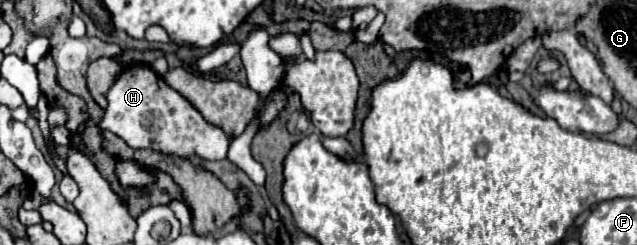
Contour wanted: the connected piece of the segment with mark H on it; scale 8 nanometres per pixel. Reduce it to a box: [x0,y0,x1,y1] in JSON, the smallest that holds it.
[102,65,230,161]

